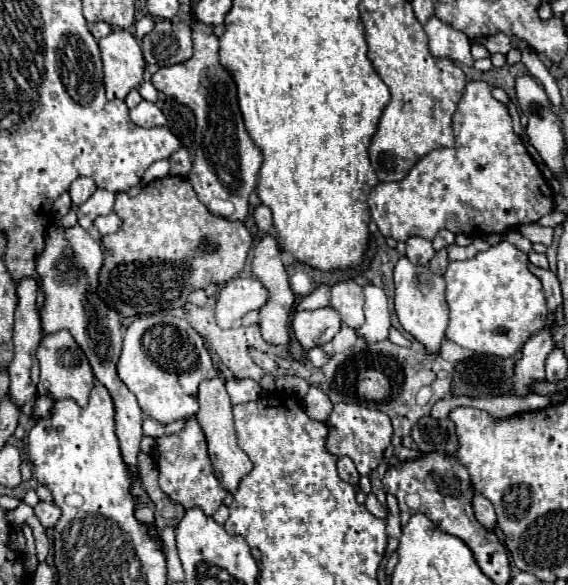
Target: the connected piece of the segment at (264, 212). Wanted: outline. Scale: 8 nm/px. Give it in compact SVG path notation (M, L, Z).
M259 205L257 209L255 209L255 223L257 223L257 227L263 231L263 233L267 233L271 227L273 227L273 221L271 221L271 211L265 207L265 205Z

